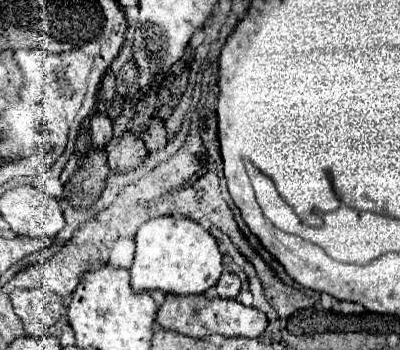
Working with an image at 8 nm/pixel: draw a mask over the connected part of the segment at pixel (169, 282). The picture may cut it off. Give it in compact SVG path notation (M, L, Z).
M157 217L143 223L135 237L135 261L131 265L133 291L163 291L177 295L201 295L213 287L221 273L221 253L213 235L191 219Z

